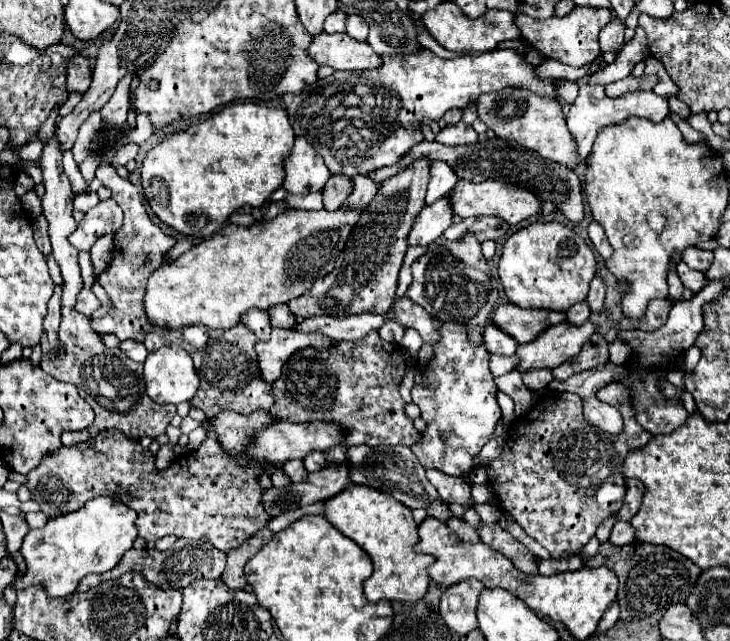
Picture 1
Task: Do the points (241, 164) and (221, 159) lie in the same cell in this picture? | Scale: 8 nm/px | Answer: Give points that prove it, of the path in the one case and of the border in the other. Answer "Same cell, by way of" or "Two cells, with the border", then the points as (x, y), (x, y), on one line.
Same cell, by way of (231, 162)

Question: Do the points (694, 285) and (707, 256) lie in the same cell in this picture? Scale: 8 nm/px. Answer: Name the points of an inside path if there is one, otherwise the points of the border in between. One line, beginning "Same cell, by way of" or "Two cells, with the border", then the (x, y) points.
Two cells, with the border (682, 261), (684, 261), (684, 263), (686, 263), (686, 265), (688, 265), (690, 269), (695, 269), (696, 271), (703, 271), (706, 274)

